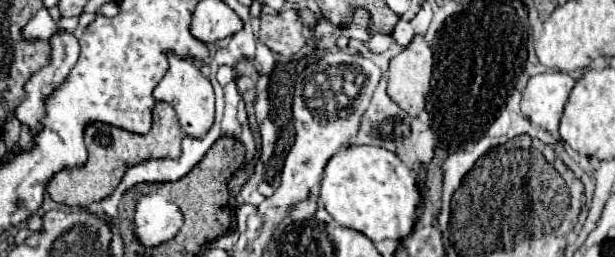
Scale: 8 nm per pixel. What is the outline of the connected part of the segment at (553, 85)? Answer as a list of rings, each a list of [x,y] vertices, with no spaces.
[[[532,39],[527,42],[528,58],[524,72],[535,72],[529,79],[527,87],[521,91],[521,113],[529,117],[529,121],[549,133],[555,133],[559,127],[559,119],[563,113],[563,105],[575,79],[567,73],[541,73],[535,70],[537,56]]]

